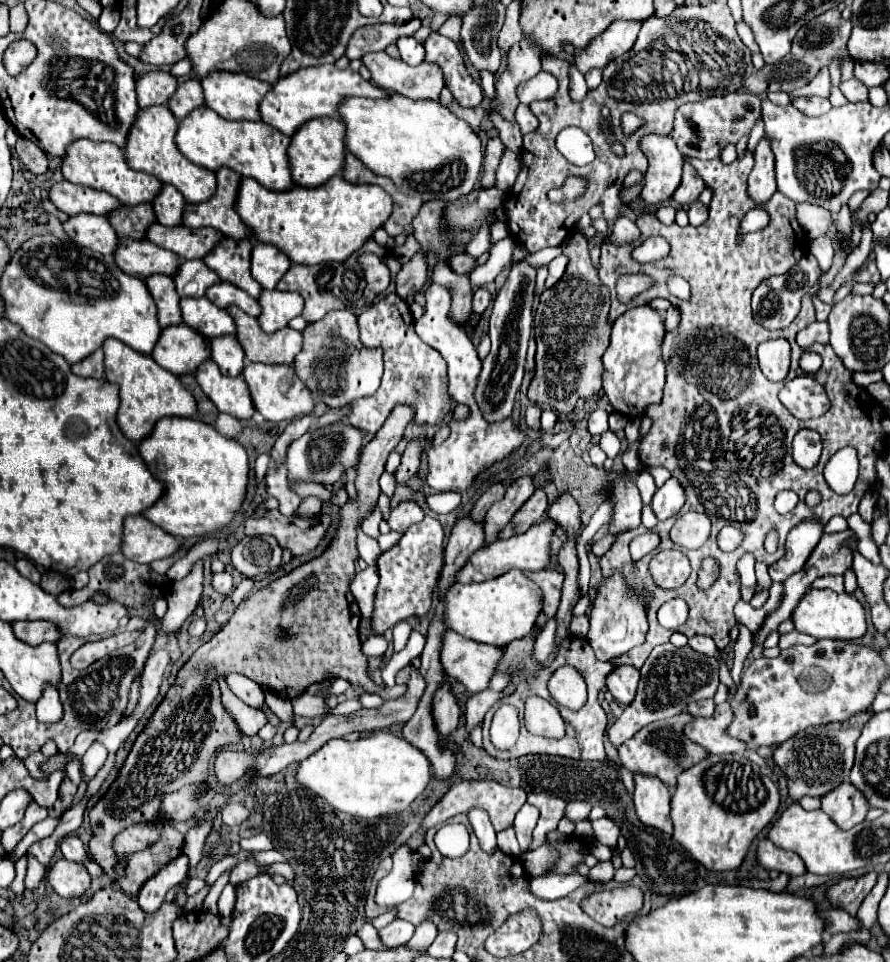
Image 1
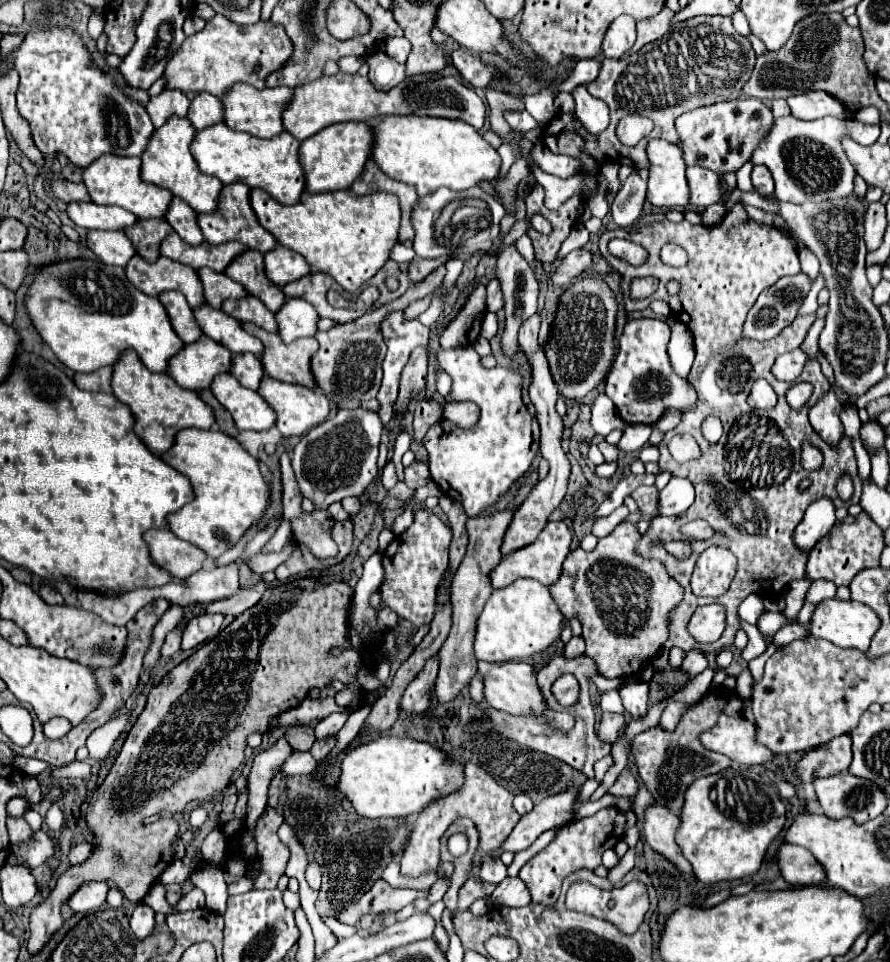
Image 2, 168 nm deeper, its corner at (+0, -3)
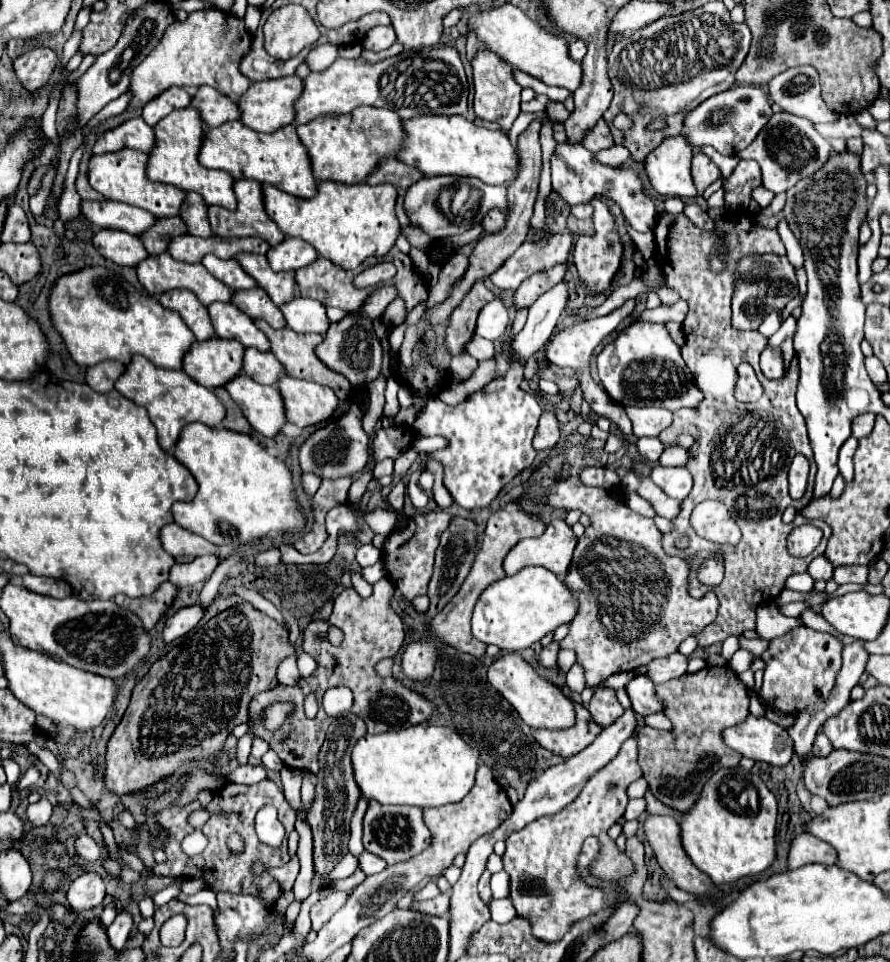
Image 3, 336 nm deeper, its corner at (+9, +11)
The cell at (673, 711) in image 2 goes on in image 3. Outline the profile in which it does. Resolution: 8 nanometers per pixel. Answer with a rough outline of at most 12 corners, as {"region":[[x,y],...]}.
{"region":[[662,712],[644,718],[652,728],[670,730],[670,722]]}

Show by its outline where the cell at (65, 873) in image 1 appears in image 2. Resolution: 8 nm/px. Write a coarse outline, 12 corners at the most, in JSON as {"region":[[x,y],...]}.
{"region":[[87,882],[67,904],[79,914],[105,904],[107,882]]}

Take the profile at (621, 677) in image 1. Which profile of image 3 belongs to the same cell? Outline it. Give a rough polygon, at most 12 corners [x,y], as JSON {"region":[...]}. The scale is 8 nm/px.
{"region":[[634,676],[626,692],[632,710],[650,716],[662,710],[648,676]]}

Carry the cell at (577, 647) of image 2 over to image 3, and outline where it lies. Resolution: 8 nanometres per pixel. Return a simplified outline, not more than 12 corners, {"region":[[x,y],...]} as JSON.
{"region":[[550,642],[542,648],[538,662],[542,666],[554,666],[560,644]]}

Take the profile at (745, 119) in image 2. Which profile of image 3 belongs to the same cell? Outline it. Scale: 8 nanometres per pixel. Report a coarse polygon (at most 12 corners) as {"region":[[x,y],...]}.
{"region":[[734,86],[684,114],[686,140],[734,156],[766,126],[758,86]]}

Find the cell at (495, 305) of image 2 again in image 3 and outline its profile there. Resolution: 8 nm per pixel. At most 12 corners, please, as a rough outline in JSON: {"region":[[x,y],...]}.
{"region":[[570,234],[524,242],[490,282],[516,290],[528,276],[566,262]]}

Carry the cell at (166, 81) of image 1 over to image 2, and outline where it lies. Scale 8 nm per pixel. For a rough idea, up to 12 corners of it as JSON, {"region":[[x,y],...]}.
{"region":[[163,90],[147,104],[155,128],[171,116],[187,116],[189,98]]}

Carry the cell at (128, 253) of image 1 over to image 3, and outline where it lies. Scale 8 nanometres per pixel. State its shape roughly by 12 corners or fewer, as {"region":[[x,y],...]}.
{"region":[[168,252],[136,266],[148,294],[186,288],[206,306],[230,302],[232,290],[202,264]]}

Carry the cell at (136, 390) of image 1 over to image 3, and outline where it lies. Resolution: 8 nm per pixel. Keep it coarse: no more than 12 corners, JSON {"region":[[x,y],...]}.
{"region":[[138,354],[114,388],[158,430],[164,450],[184,424],[220,426],[222,404],[182,370]]}

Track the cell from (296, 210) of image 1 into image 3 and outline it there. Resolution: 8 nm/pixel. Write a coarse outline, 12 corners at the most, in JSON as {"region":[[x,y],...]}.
{"region":[[262,184],[266,214],[344,270],[400,234],[390,184]]}

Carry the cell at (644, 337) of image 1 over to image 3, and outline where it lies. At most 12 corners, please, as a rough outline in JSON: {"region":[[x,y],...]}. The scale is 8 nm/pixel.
{"region":[[634,320],[598,354],[622,406],[698,408],[664,324]]}

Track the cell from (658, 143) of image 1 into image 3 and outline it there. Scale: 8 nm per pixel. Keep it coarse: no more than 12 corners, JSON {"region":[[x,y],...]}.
{"region":[[684,136],[666,138],[644,160],[662,196],[696,196]]}

